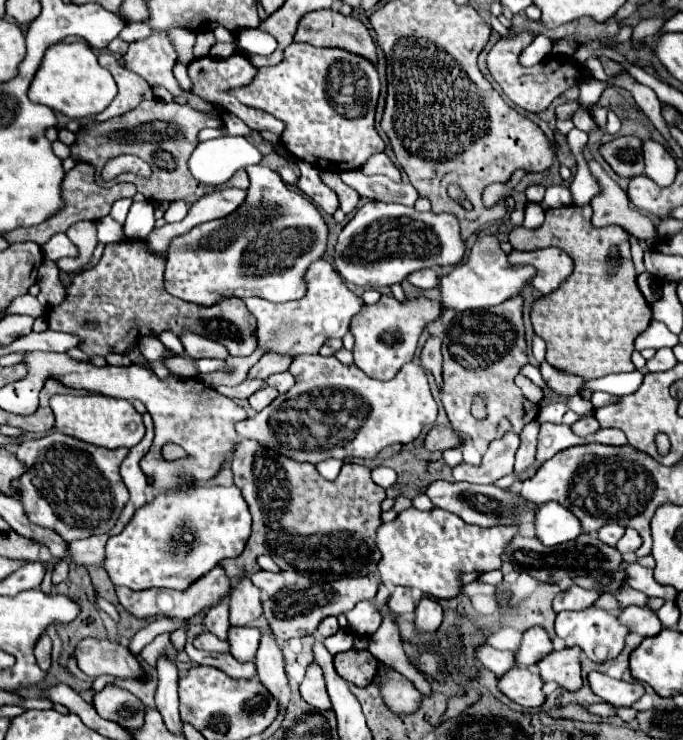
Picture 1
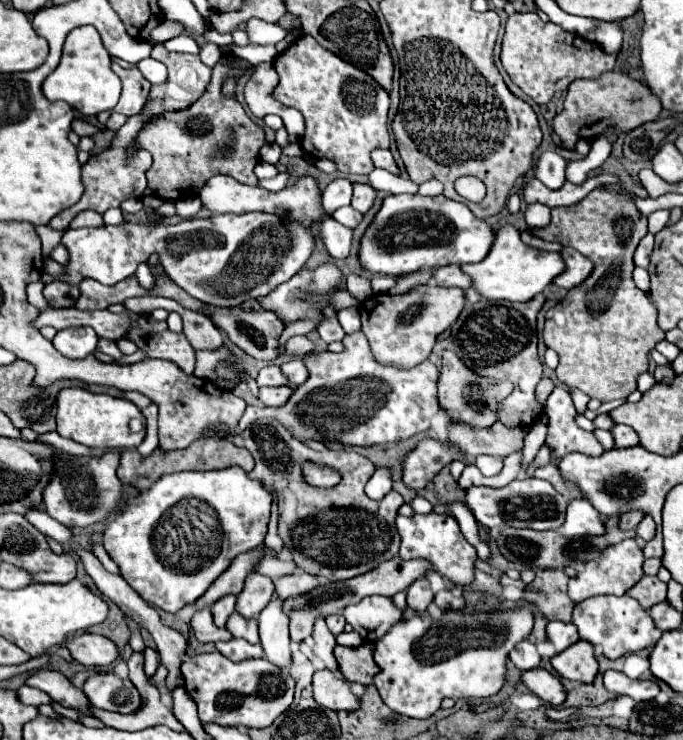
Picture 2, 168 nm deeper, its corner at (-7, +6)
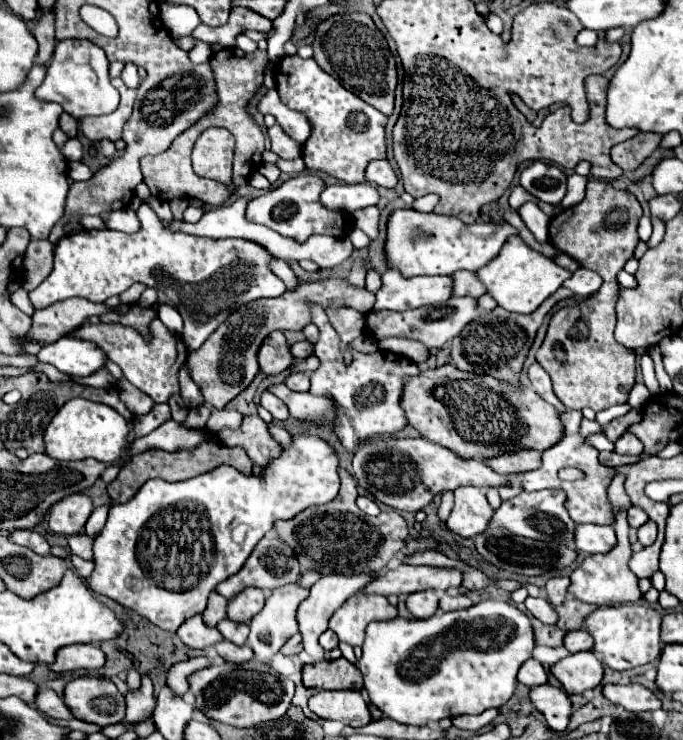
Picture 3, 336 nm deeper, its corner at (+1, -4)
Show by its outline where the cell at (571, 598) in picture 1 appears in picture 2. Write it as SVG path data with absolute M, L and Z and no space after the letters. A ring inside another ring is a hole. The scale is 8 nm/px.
M625 539L617 545L609 545L603 555L595 561L587 561L585 569L569 579L569 597L571 601L583 601L595 595L625 595L641 577L643 577L643 551L633 539Z

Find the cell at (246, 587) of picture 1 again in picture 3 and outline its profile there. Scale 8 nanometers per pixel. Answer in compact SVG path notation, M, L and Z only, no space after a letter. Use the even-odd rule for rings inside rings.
M255 587L243 589L239 595L235 595L229 601L227 617L235 623L249 623L253 615L257 615L263 609L263 603L265 603L265 595L261 589Z

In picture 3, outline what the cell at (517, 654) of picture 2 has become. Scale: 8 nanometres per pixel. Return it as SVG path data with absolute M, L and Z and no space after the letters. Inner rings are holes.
M529 659L519 669L517 679L519 679L519 683L523 683L527 687L539 687L539 685L545 685L547 683L547 671L543 669L543 665L539 661Z

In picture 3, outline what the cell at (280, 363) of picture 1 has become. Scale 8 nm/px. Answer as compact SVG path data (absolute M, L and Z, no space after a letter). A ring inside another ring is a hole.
M301 341L301 343L295 343L293 347L291 347L291 353L293 353L293 357L295 359L307 359L309 355L313 355L313 345L309 343L309 341Z

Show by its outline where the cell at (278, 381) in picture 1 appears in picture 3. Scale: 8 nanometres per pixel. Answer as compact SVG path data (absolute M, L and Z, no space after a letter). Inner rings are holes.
M291 373L287 379L285 379L285 385L291 389L291 391L309 391L309 377L305 373Z

